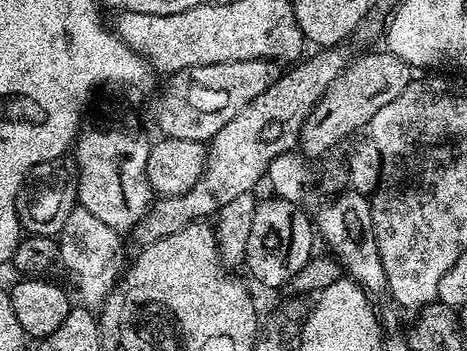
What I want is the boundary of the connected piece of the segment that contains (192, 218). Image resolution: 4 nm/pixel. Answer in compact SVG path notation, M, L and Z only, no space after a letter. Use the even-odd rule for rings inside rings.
M328 46L323 50L316 50L312 57L309 55L293 63L289 67L292 69L289 72L287 69L276 79L274 86L270 86L270 90L258 94L258 98L254 98L254 102L250 102L246 110L234 114L234 118L230 118L230 122L226 122L226 126L222 126L222 130L218 130L218 134L214 134L214 138L207 145L208 167L204 170L204 177L193 188L186 190L186 194L165 196L153 203L152 208L144 215L143 221L134 229L134 236L140 239L139 243L141 245L153 244L155 240L166 238L170 234L178 234L178 230L182 230L187 224L195 224L205 218L215 217L220 208L226 206L226 202L234 202L234 198L252 192L255 184L267 177L270 162L274 162L274 158L282 154L293 151L299 145L302 126L306 118L314 110L319 99L326 94L330 84L344 72L346 59L344 60L340 50L339 47Z

